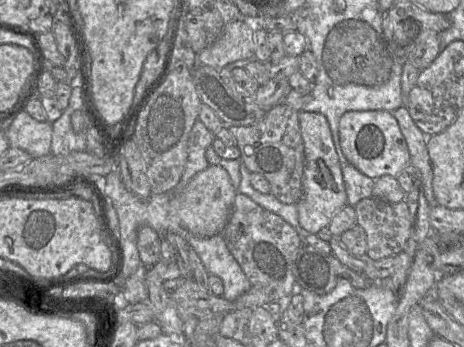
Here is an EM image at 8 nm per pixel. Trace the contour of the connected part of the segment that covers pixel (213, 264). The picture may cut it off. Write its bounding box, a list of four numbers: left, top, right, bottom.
[183,229,251,301]

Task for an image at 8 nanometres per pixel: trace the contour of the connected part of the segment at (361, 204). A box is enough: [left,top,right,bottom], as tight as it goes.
[354,197,412,261]

